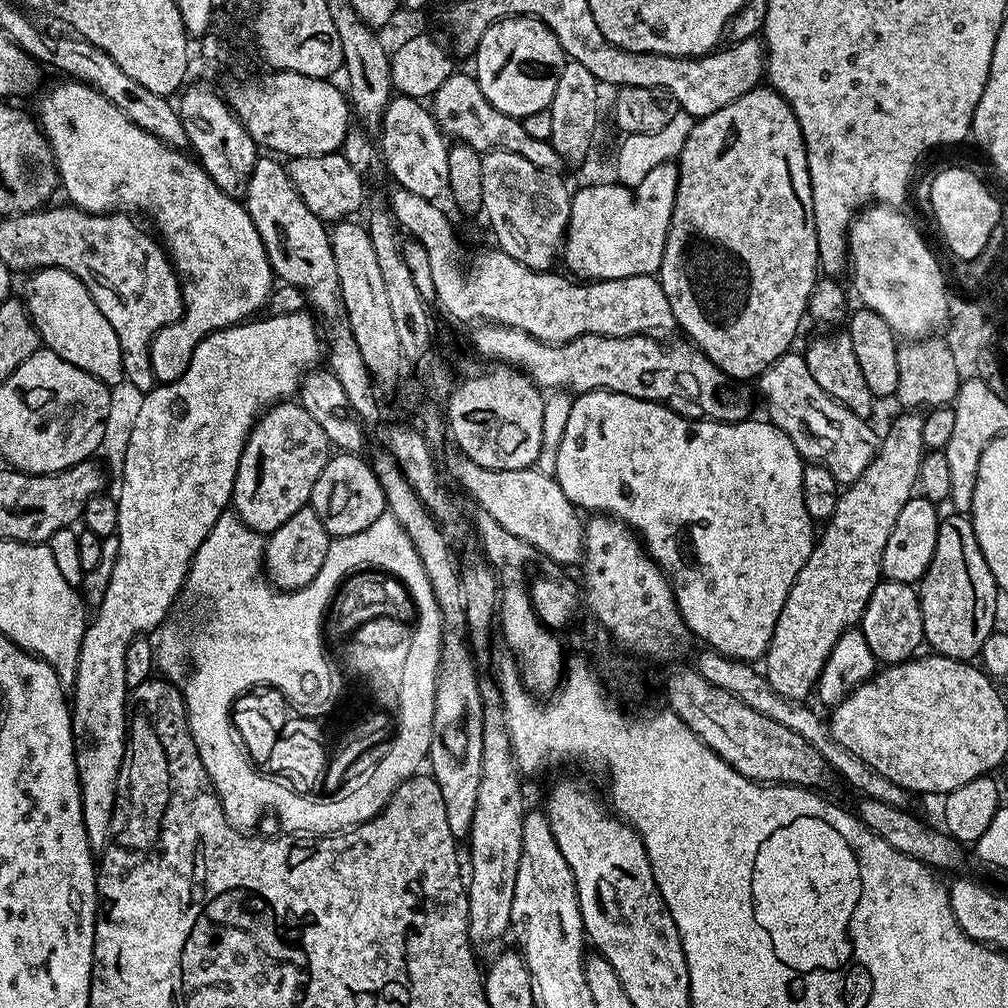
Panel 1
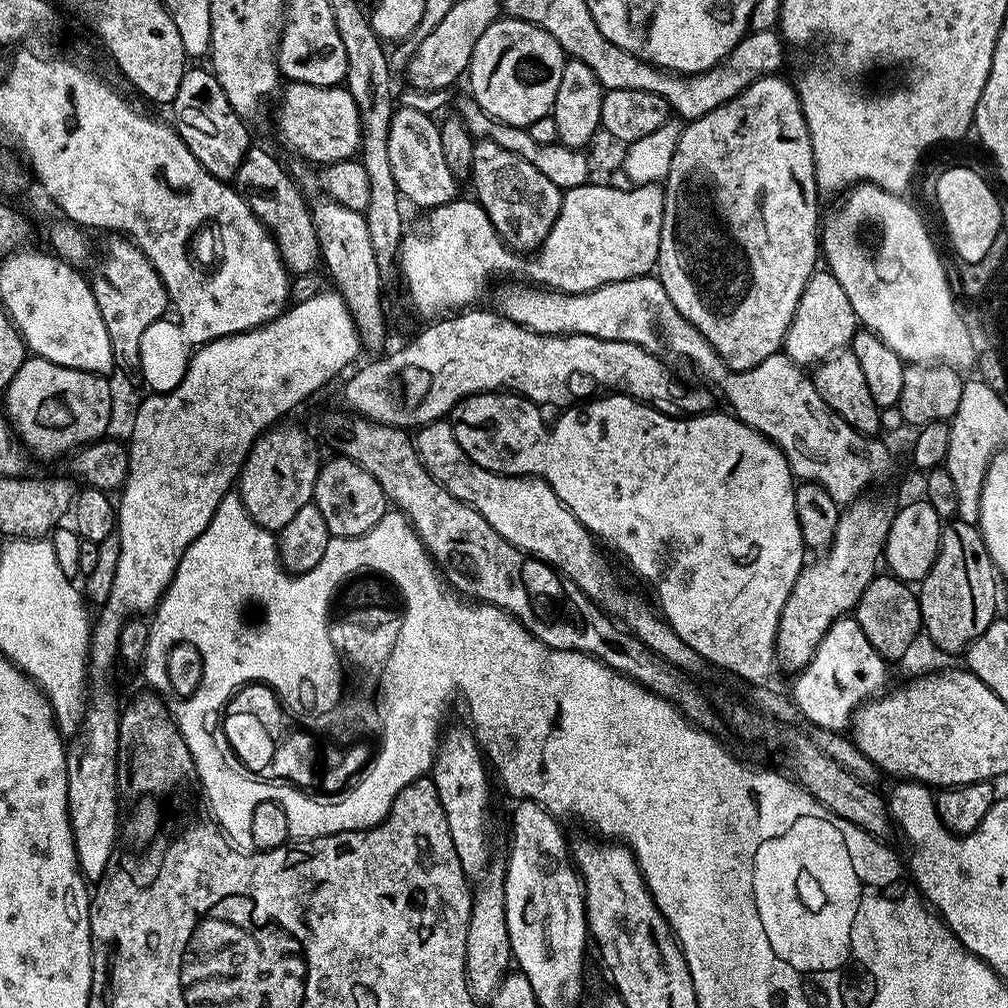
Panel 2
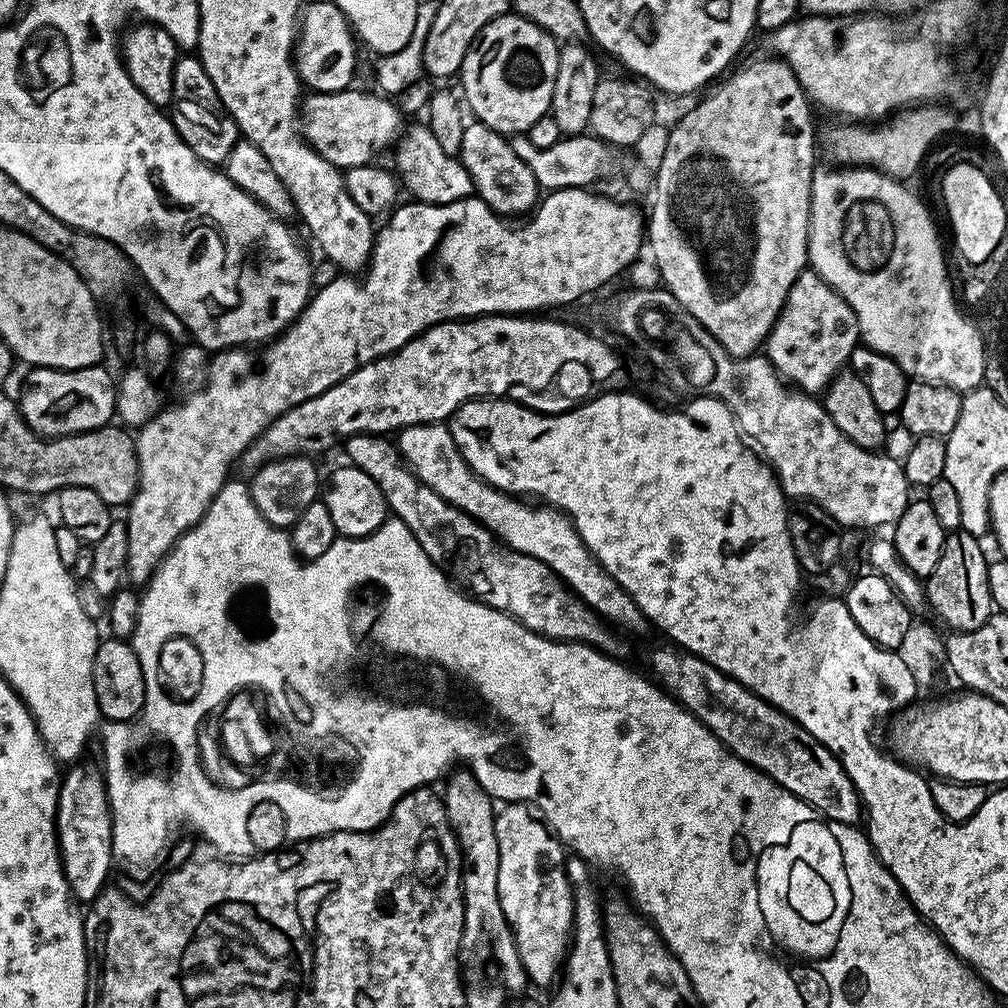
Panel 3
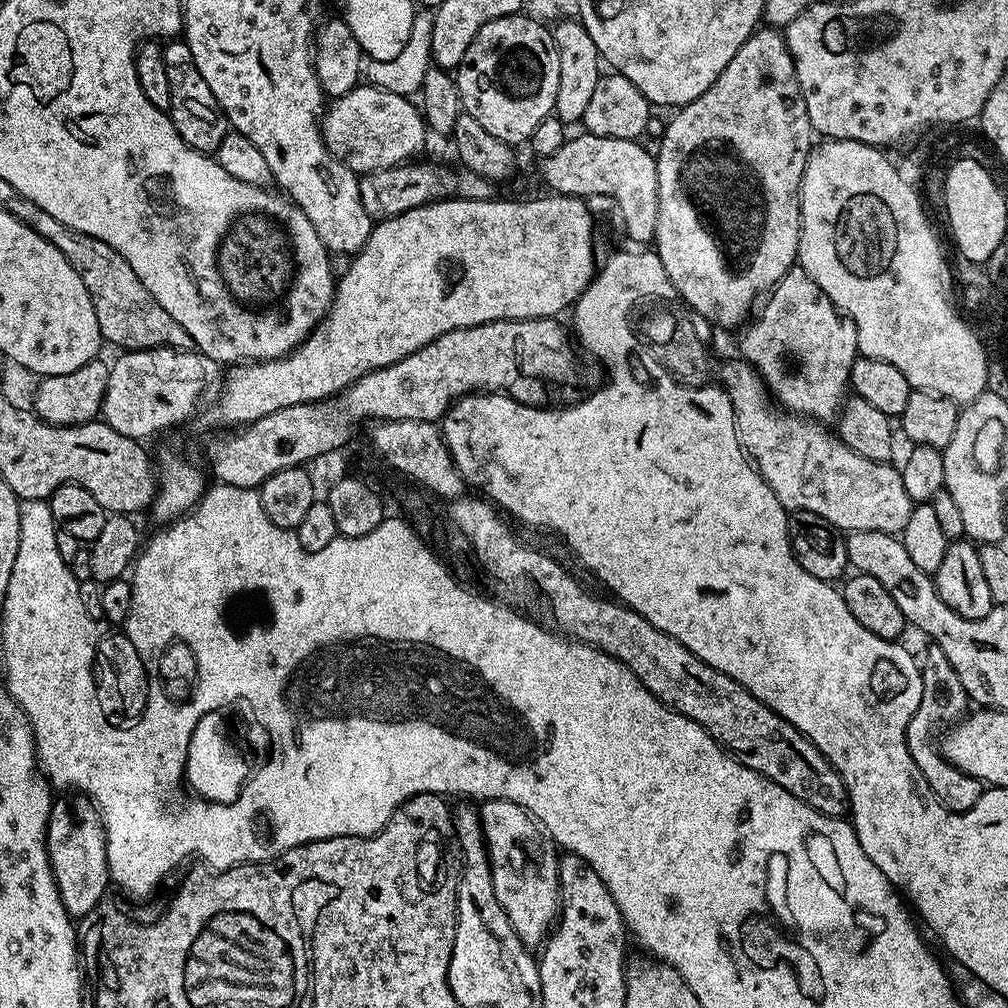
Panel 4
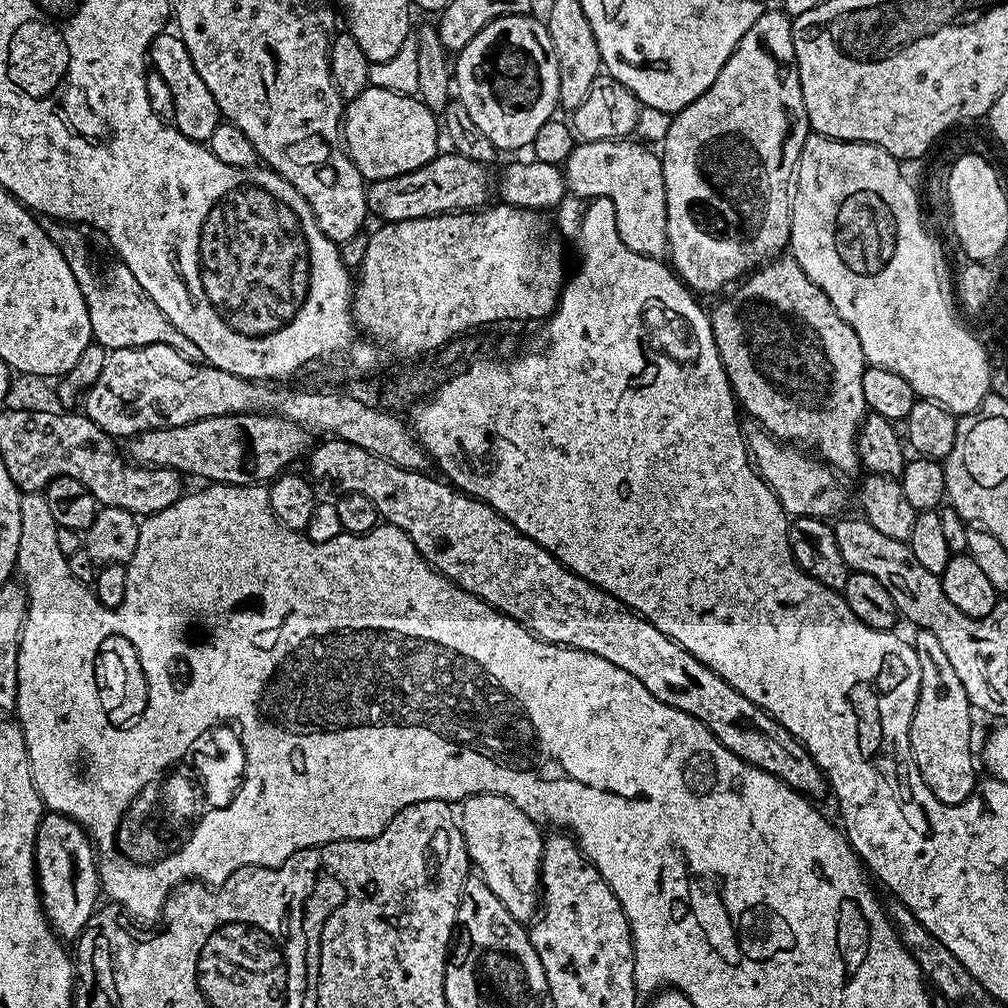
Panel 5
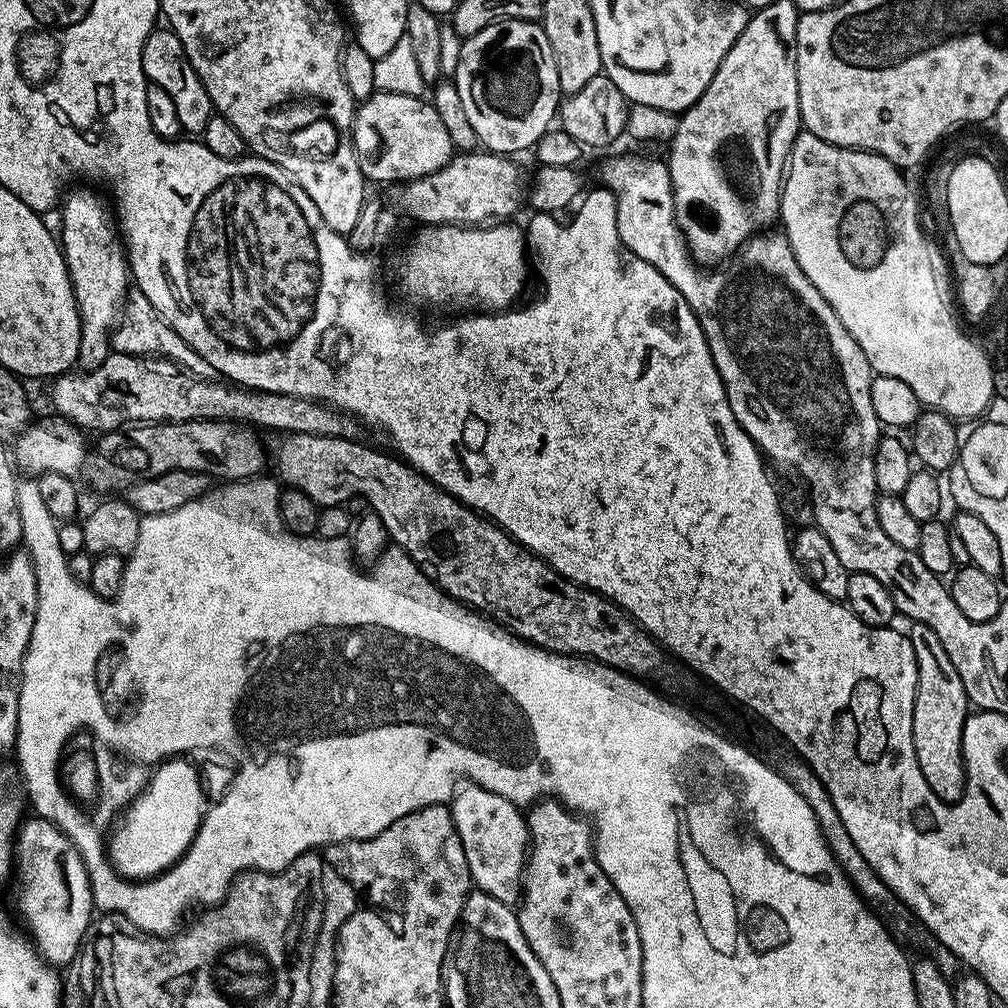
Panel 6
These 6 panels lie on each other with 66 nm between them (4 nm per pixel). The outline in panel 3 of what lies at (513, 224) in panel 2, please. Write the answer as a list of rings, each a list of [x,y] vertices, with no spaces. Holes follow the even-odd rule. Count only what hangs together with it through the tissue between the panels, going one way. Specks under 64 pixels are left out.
[[[479,122],[465,123],[458,158],[470,174],[475,195],[486,201],[500,216],[523,217],[531,213],[541,199],[542,189],[530,166],[526,166],[526,162],[514,154],[509,137],[494,131],[490,126]]]

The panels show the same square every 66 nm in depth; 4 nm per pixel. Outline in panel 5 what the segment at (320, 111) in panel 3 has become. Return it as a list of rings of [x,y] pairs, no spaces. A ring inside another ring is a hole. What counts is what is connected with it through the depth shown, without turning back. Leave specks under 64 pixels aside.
[[[369,86],[358,94],[358,98],[347,101],[342,121],[342,143],[365,181],[394,178],[398,174],[418,170],[418,166],[426,166],[426,162],[433,160],[441,151],[440,140],[442,144],[442,128],[437,113],[430,111],[415,95]]]

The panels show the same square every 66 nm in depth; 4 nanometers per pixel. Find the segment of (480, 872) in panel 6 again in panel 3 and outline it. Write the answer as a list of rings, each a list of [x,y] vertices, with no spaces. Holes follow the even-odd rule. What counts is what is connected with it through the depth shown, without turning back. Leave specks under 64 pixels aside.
[[[512,802],[501,807],[496,813],[496,833],[498,834],[498,898],[500,909],[508,920],[512,938],[529,981],[544,988],[552,979],[557,979],[563,969],[574,931],[574,906],[576,898],[574,886],[568,880],[566,849],[556,838],[556,833],[527,803]]]

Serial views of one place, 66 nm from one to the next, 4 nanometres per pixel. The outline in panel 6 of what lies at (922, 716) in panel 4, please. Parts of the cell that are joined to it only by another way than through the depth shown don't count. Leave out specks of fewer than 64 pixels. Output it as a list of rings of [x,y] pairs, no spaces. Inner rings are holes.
[[[914,624],[908,634],[908,641],[914,650],[918,682],[912,702],[912,737],[918,766],[926,786],[934,790],[938,799],[946,804],[956,804],[964,797],[964,788],[968,784],[968,774],[964,771],[964,722],[970,715],[970,701],[954,670],[954,662],[946,655],[942,641],[930,626]]]

